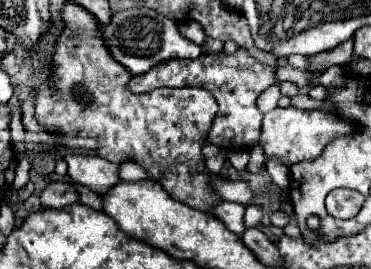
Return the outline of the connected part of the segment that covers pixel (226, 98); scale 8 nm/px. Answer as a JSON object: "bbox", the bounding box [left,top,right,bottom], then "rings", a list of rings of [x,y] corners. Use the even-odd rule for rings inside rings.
{"bbox":[129,48,277,150],"rings":[[[237,48],[231,54],[231,66],[225,66],[227,56],[217,52],[217,54],[203,54],[195,60],[167,60],[163,64],[157,64],[145,74],[131,76],[129,80],[129,90],[133,94],[145,94],[161,86],[203,86],[209,90],[217,104],[219,104],[219,114],[215,116],[215,124],[211,126],[209,134],[205,136],[207,144],[213,144],[221,150],[237,150],[245,148],[251,150],[261,134],[261,120],[263,114],[257,108],[257,98],[263,90],[269,86],[277,84],[275,80],[275,66],[257,62],[245,48]]]}

